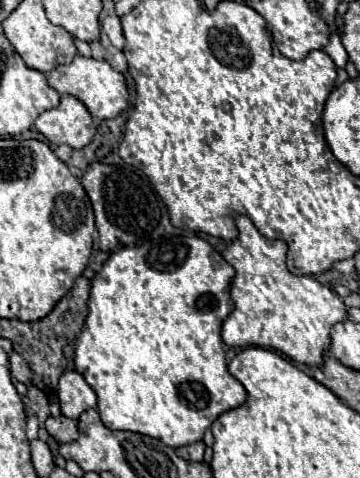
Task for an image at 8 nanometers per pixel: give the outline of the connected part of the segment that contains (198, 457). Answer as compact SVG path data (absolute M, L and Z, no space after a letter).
M195 442L195 444L189 444L189 446L181 448L179 454L183 454L187 460L201 462L203 460L203 450L205 450L205 444L203 442Z

